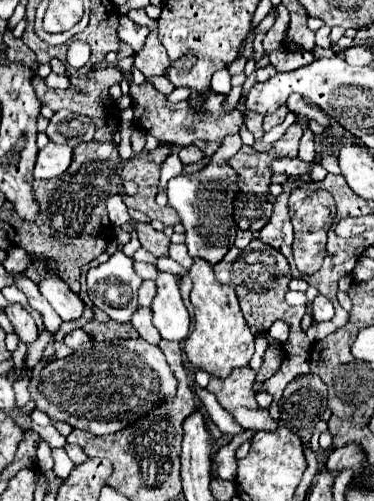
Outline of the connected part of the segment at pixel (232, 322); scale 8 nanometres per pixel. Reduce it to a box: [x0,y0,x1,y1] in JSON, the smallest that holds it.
[184,259,254,379]

